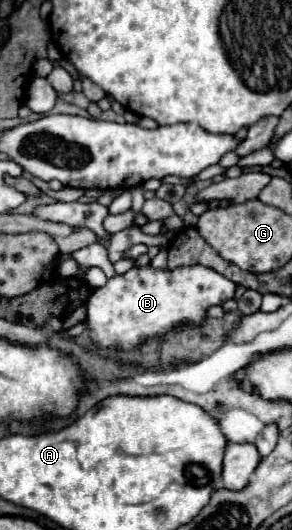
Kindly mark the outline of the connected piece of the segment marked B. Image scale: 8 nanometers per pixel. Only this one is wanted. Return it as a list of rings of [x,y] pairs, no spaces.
[[[150,265],[146,267],[132,267],[124,275],[110,277],[104,287],[98,287],[92,291],[92,295],[86,299],[86,319],[84,325],[90,331],[90,339],[104,347],[104,349],[134,349],[146,339],[158,337],[162,339],[166,333],[170,333],[174,327],[180,325],[202,325],[208,319],[208,309],[214,305],[222,305],[224,301],[234,297],[236,283],[220,275],[218,271],[204,267],[204,265],[190,265],[190,267],[178,267],[174,271],[170,269],[154,269]]]

